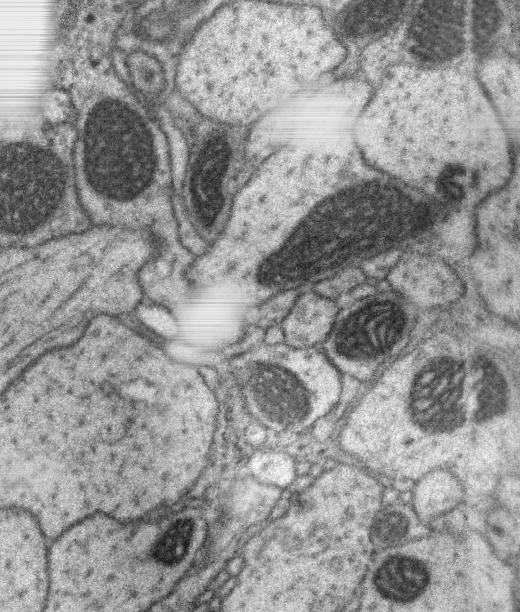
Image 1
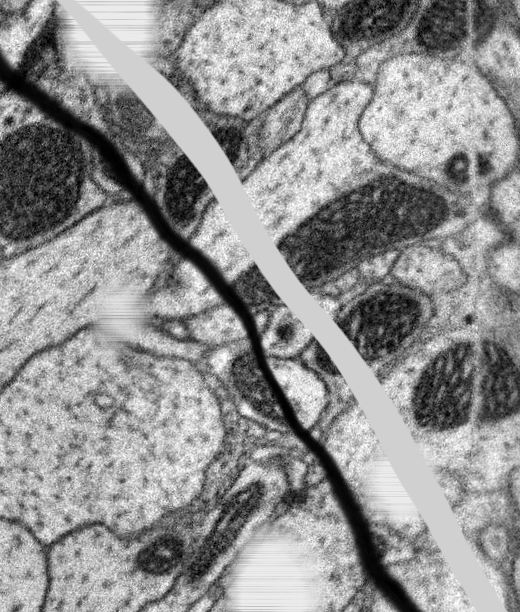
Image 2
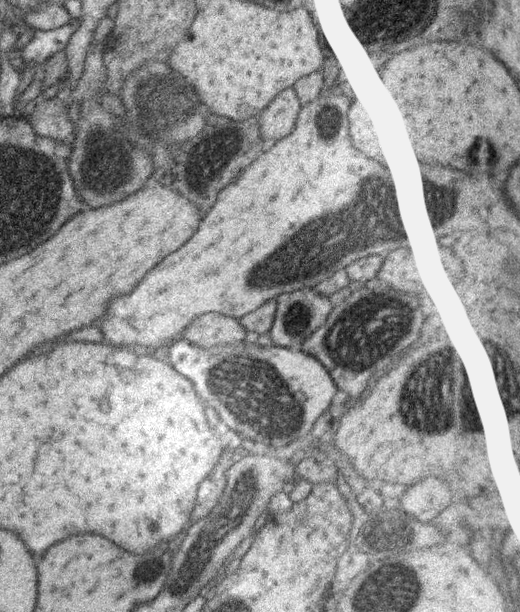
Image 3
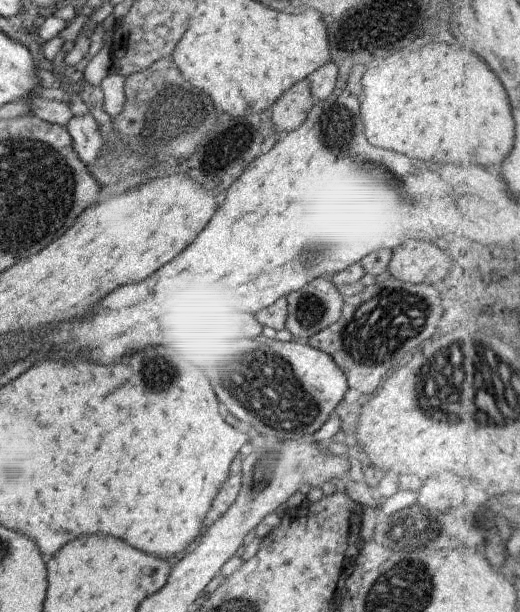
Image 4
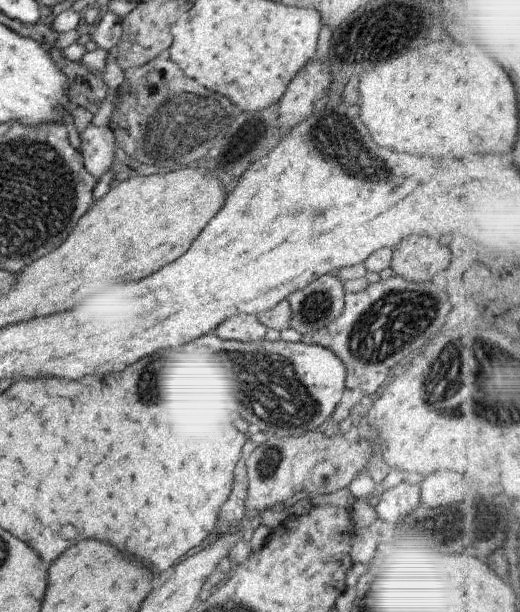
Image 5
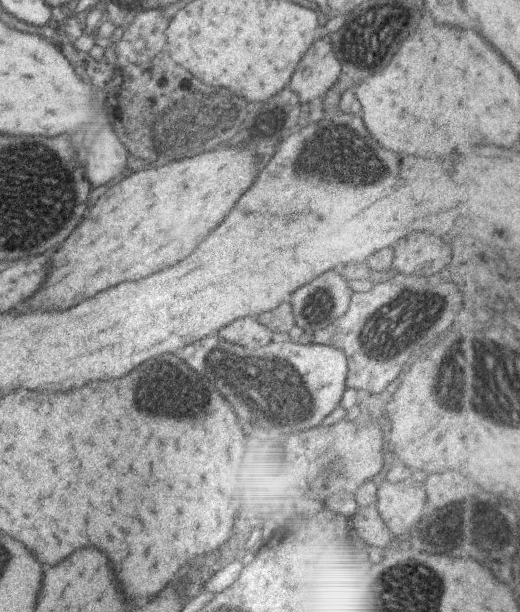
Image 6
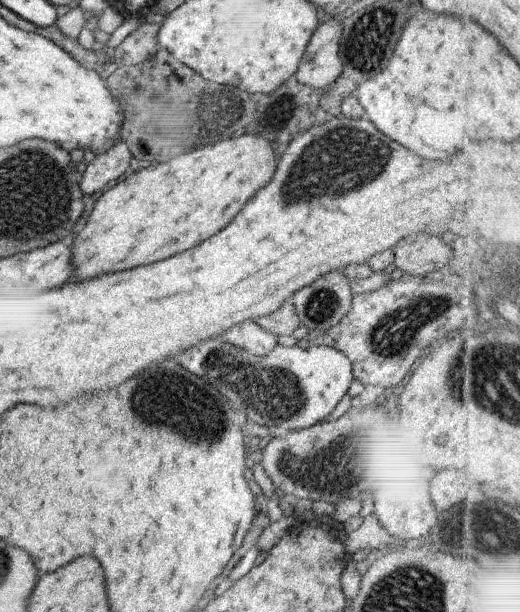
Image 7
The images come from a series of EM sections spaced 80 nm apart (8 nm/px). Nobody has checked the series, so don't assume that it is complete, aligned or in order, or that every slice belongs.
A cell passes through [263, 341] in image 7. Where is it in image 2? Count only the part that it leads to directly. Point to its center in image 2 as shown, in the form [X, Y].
[220, 326]

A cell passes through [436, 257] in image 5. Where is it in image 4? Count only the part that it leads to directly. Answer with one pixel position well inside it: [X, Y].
[415, 262]

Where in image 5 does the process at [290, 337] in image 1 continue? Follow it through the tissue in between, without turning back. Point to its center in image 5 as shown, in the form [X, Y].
[314, 307]

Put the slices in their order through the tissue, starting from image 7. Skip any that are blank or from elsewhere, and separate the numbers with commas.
7, 6, 5, 4, 3, 2, 1

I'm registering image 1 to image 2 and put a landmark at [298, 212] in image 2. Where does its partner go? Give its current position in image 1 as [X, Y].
[301, 209]

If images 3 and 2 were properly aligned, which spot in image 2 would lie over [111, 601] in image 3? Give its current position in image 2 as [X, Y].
[119, 598]

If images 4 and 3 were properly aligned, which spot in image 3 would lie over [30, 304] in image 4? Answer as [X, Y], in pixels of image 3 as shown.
[16, 310]

